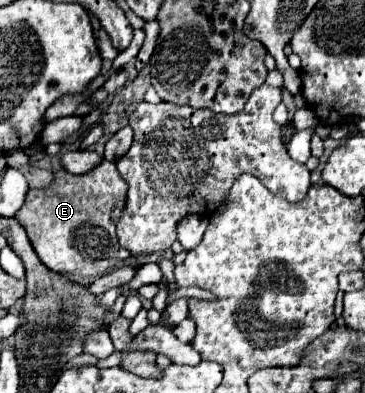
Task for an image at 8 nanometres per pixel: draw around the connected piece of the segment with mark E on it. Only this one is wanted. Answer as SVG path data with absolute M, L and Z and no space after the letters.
M105 160L99 168L95 168L93 172L89 172L85 176L73 176L65 170L55 172L51 186L27 192L25 204L17 212L17 220L27 230L27 236L31 240L37 256L41 256L41 260L47 268L51 268L53 272L59 272L59 274L77 272L77 274L85 274L85 276L97 276L97 274L103 274L105 270L113 268L121 260L127 260L127 256L131 256L131 252L121 248L117 242L115 218L113 218L113 210L117 206L121 206L121 210L123 210L125 198L127 198L127 182L117 172L115 162Z

